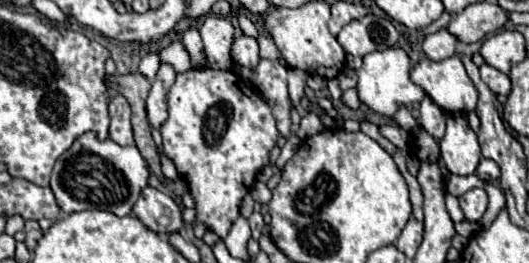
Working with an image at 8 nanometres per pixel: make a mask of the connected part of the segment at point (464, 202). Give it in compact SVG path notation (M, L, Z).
M471 189L459 197L459 205L465 213L467 221L479 221L487 209L487 193L485 189Z

